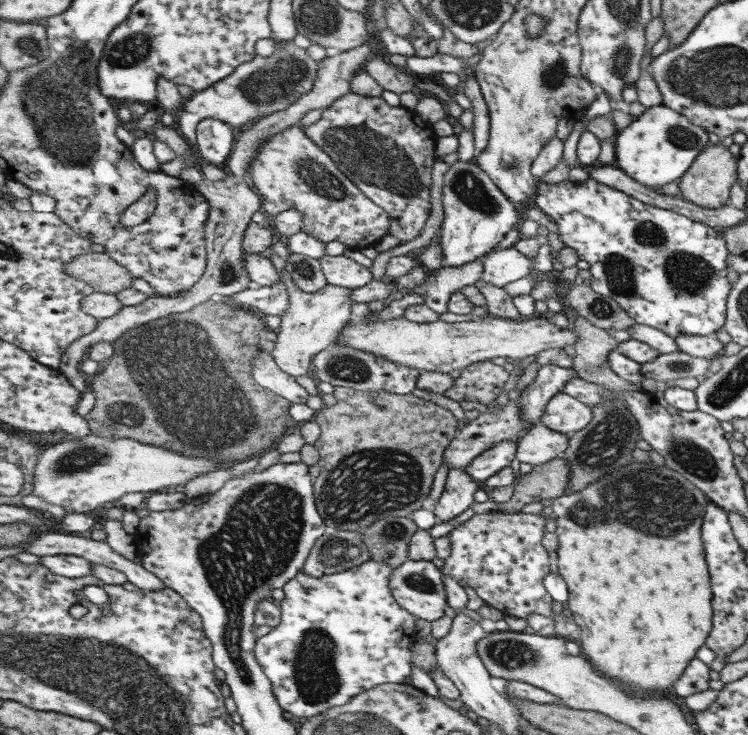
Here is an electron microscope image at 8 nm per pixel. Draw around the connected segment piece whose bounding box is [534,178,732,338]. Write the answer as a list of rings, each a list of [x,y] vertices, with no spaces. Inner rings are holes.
[[[588,178],[582,183],[571,182],[570,179],[559,184],[549,184],[548,182],[539,181],[539,187],[534,201],[536,205],[545,214],[548,214],[558,225],[557,234],[562,242],[567,247],[573,248],[581,260],[585,260],[590,264],[588,268],[591,272],[590,287],[603,296],[614,298],[614,300],[629,313],[629,316],[635,320],[635,322],[650,326],[651,328],[660,329],[661,332],[673,338],[679,335],[713,336],[715,331],[723,326],[726,317],[726,298],[732,287],[731,283],[729,283],[725,277],[726,258],[729,253],[727,252],[723,237],[719,236],[713,227],[701,224],[700,222],[693,222],[686,216],[681,216],[670,210],[649,206],[649,204],[645,204],[641,202],[641,200],[629,196],[626,192],[611,188],[611,186],[597,182],[597,180],[593,178]]]

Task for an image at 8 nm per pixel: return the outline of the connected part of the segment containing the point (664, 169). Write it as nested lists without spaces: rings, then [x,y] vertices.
[[[663,104],[648,107],[627,127],[618,131],[615,139],[616,166],[637,182],[655,190],[667,182],[683,178],[695,158],[709,146],[709,134],[704,128],[699,128],[681,113]]]

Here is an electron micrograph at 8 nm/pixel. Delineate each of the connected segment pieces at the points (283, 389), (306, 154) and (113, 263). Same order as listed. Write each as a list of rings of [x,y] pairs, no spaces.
[[[259,350],[253,368],[255,381],[262,388],[281,396],[283,402],[305,404],[309,400],[309,392],[299,386],[295,377],[281,370],[273,354]]]
[[[301,123],[270,136],[270,139],[262,145],[263,148],[259,150],[255,162],[250,164],[250,178],[254,188],[260,194],[262,208],[270,219],[290,208],[296,208],[304,214],[305,232],[315,235],[326,243],[338,240],[349,248],[359,250],[369,246],[374,248],[383,236],[389,234],[389,227],[392,226],[389,213],[356,186],[332,160],[332,157],[308,135]]]
[[[89,252],[67,264],[68,274],[93,285],[97,292],[116,295],[132,287],[134,276],[106,252]]]

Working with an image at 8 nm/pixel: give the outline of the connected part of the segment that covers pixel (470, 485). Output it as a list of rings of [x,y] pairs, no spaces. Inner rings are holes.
[[[451,468],[448,471],[446,486],[435,507],[438,522],[449,522],[463,514],[475,503],[479,484],[464,469]]]

